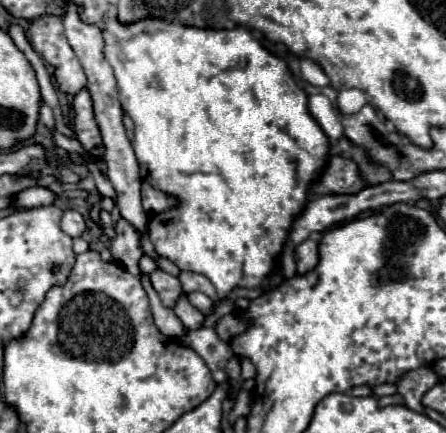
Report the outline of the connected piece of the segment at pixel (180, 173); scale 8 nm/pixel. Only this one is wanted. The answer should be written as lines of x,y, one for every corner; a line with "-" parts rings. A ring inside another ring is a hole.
146,17
134,23
122,23
120,19
106,19
106,27
102,31
106,43
104,43
104,55
106,61
114,69
114,77
118,83
118,95
122,109
132,117
134,121
134,151
140,165
140,175
144,181
150,181
156,189
164,193
172,193
180,199
180,205
176,209
170,209
168,213
160,213
150,217
148,231
150,239
154,243
154,249
160,257
172,261
180,271
194,271
206,275
220,297
226,297
234,287
258,287
264,277
268,277
274,267
280,263
280,251
286,241
286,235
290,231
290,225
294,217
302,211
306,203
306,185
318,177
318,169
326,165
328,157
328,137
322,131
322,127
314,121
314,117
308,111
308,97
306,93
296,85
288,65
280,57
272,57
260,41
252,37
252,33
246,27
234,27
234,29
200,29
192,25
182,25
178,21
164,21
158,17

